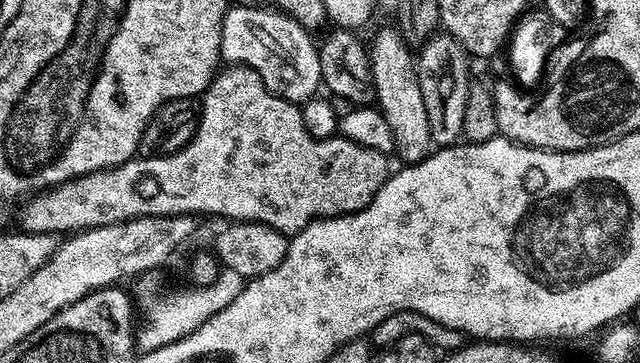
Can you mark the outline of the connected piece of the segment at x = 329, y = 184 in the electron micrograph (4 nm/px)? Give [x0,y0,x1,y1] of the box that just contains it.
[22,64,390,234]

